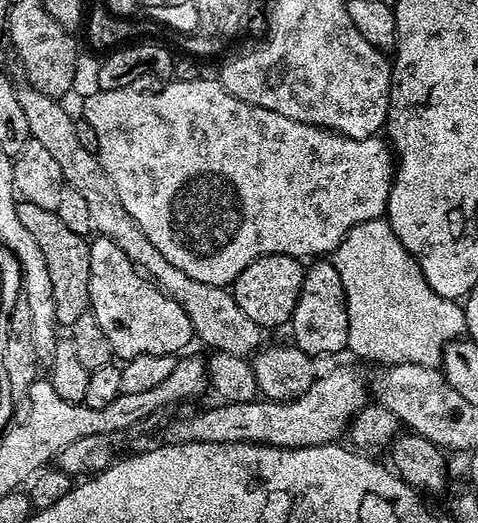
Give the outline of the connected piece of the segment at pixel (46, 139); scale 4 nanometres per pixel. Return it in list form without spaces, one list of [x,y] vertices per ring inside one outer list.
[[[24,84],[18,89],[18,104],[22,104],[22,113],[26,115],[31,141],[42,144],[42,148],[49,150],[50,156],[54,156],[54,161],[58,163],[58,168],[62,168],[66,185],[85,198],[93,231],[99,237],[114,240],[114,244],[118,244],[118,248],[122,248],[122,252],[130,256],[137,270],[147,275],[175,302],[182,304],[186,316],[190,316],[192,333],[197,339],[201,338],[206,345],[212,346],[208,348],[213,351],[230,352],[239,358],[248,358],[265,345],[265,327],[254,324],[254,320],[250,320],[250,316],[246,316],[246,312],[238,308],[231,289],[202,284],[202,280],[186,276],[186,272],[174,268],[174,264],[170,264],[170,260],[166,260],[166,256],[162,256],[162,252],[158,252],[158,248],[154,248],[154,244],[146,240],[142,228],[134,224],[134,216],[130,216],[130,212],[126,212],[126,207],[122,205],[122,199],[114,189],[114,180],[106,176],[99,157],[82,148],[74,118],[60,107],[61,103],[57,99]]]

